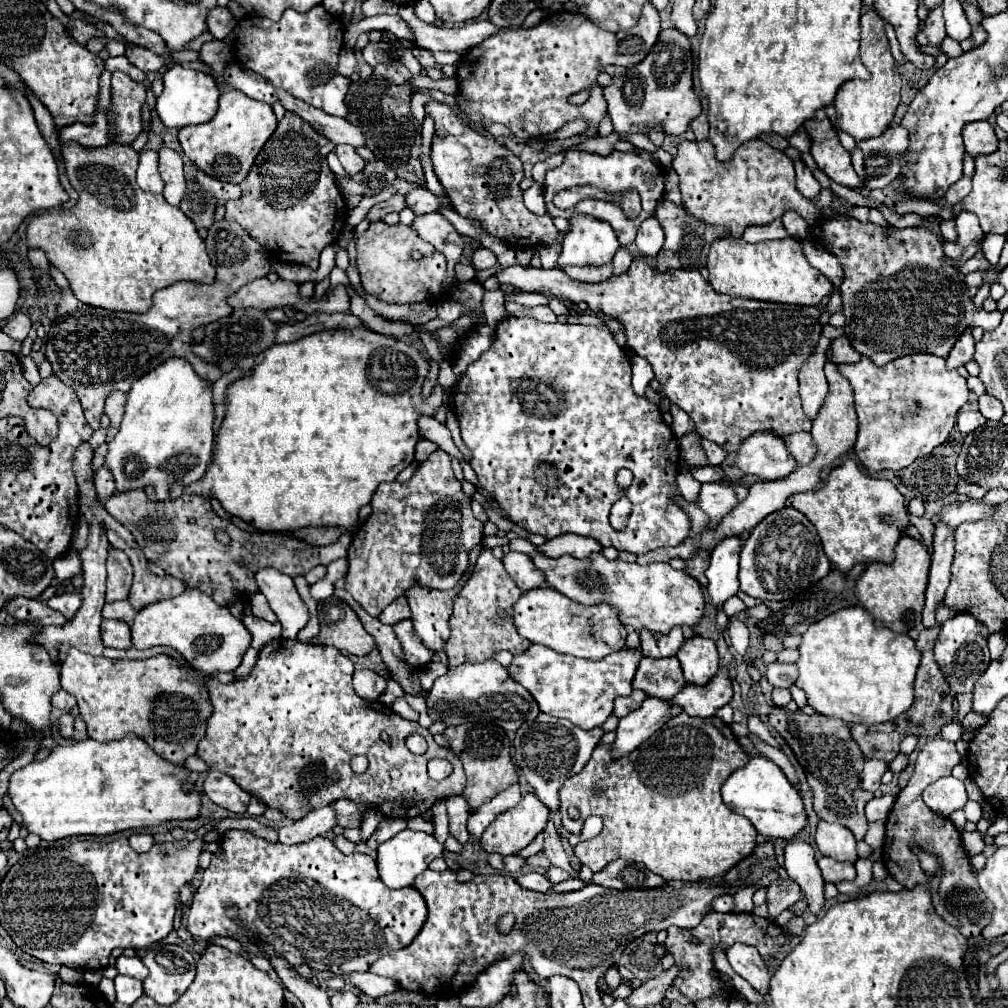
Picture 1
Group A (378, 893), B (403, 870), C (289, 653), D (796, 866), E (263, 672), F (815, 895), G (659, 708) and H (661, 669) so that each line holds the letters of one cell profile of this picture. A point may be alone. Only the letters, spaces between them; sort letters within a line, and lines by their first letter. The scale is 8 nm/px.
A
B
C E
D F
G
H

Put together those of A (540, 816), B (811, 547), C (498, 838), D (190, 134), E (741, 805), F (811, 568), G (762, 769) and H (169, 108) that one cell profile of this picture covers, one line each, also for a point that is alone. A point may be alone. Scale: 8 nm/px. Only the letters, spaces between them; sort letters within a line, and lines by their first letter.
A C
B F
D
E G
H

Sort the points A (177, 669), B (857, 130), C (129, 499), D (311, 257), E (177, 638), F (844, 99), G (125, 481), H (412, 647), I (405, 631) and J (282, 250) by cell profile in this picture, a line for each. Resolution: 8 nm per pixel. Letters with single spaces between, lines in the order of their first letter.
A
B F
C
D J
E
G
H I

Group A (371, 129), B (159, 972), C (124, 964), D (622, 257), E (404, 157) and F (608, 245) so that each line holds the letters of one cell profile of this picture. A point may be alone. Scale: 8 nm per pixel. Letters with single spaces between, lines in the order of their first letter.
A E
B
C
D
F

